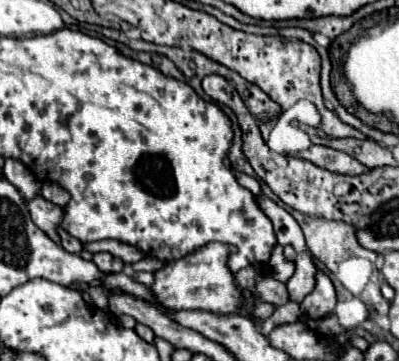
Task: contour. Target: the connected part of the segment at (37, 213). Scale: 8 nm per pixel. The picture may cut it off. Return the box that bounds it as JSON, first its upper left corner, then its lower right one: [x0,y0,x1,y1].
[25,195,63,243]

